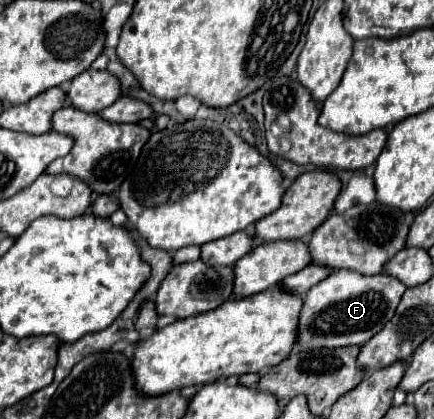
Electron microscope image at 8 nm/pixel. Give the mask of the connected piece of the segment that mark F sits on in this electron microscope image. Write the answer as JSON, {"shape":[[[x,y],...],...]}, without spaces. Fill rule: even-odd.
{"shape":[[[331,272],[323,282],[313,286],[303,296],[303,310],[299,320],[297,348],[321,348],[321,346],[351,346],[365,344],[383,324],[387,324],[397,310],[397,304],[407,288],[387,274],[361,276],[357,272]],[[383,314],[383,324],[381,324]]]}

